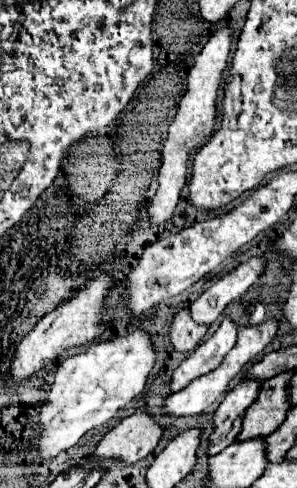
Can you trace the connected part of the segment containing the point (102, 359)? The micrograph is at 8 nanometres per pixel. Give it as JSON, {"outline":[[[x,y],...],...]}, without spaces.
{"outline":[[[133,328],[127,336],[113,336],[95,346],[85,346],[79,354],[65,358],[55,372],[55,380],[37,418],[41,422],[41,434],[35,446],[41,450],[41,458],[57,456],[75,446],[85,432],[107,424],[119,408],[143,392],[155,362],[157,348],[151,334],[143,328]]]}

